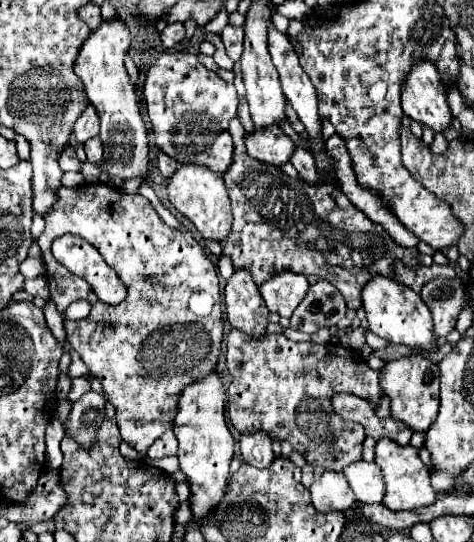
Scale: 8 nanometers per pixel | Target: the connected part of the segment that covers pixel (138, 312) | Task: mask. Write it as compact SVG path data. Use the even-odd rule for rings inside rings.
M83 183L83 185L75 187L75 189L61 187L57 195L59 195L59 201L57 201L57 203L51 207L51 211L47 213L47 217L45 217L45 231L43 231L41 239L37 241L39 247L41 247L41 253L43 253L43 261L45 261L45 279L47 279L47 283L49 283L51 299L55 301L57 311L59 311L61 315L65 313L65 309L67 309L75 299L87 299L87 301L91 303L91 313L89 313L87 319L81 319L81 321L65 319L65 323L67 323L67 341L69 341L71 347L81 355L81 359L85 361L85 365L89 367L89 371L95 373L95 377L101 381L101 385L103 385L103 389L105 389L109 401L115 405L115 411L117 411L117 413L115 413L115 421L117 421L117 427L119 427L119 433L121 433L123 441L129 443L129 445L131 445L133 449L137 449L139 453L147 453L147 449L151 447L151 443L153 443L155 439L159 439L167 429L173 429L173 419L175 419L175 413L179 411L179 393L181 393L191 381L199 381L199 379L207 377L207 373L215 373L217 359L219 359L219 355L221 355L221 337L223 337L221 293L219 293L219 277L217 277L215 265L213 265L213 261L209 259L209 255L203 251L203 247L197 243L197 239L193 237L193 233L191 233L185 225L179 225L177 229L165 225L163 219L157 215L157 211L151 207L151 203L149 203L145 197L141 197L139 193L127 195L127 193L123 193L121 189L111 187L111 185L105 185L105 183ZM67 233L77 235L77 237L89 241L89 243L101 253L101 257L105 259L105 263L117 273L117 277L119 277L119 279L123 281L123 285L127 287L127 299L123 299L123 301L117 303L117 305L109 305L109 303L99 301L97 295L95 295L95 291L93 291L93 287L91 287L83 277L73 275L71 271L67 271L61 263L57 263L57 261L53 259L53 255L51 255L51 243L53 243L53 239L55 239L55 237L61 237L61 235L67 235ZM197 291L205 291L205 293L209 293L209 295L213 297L213 313L197 315L197 313L191 311L189 299L191 299L191 295L197 293Z

